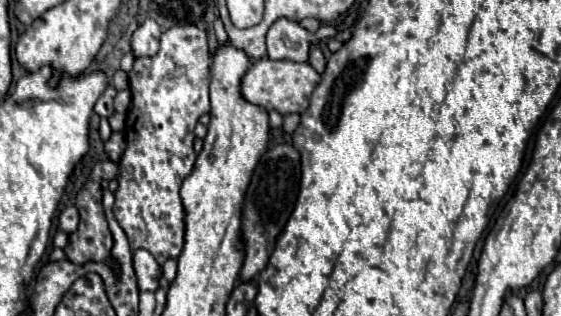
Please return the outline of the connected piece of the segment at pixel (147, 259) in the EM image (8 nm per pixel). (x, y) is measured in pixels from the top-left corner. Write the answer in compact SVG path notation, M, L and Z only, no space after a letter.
M147 249L133 251L133 269L137 275L139 291L155 291L159 287L161 267Z

